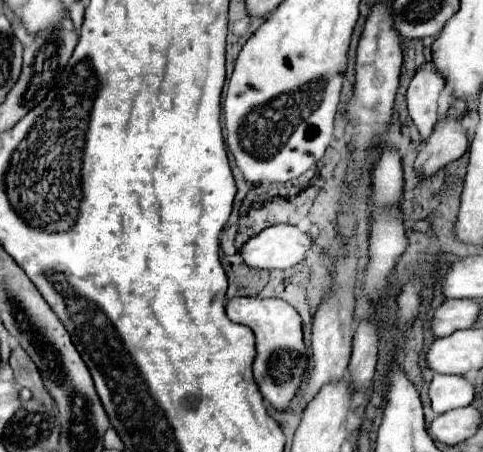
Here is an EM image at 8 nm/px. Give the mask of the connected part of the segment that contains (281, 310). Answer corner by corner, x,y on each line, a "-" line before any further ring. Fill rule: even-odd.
231,298
227,302
227,316
237,324
245,324
255,334
255,362
253,376
263,398
275,408
285,410
297,394
307,368
307,348
303,344
301,318
293,306
281,298

